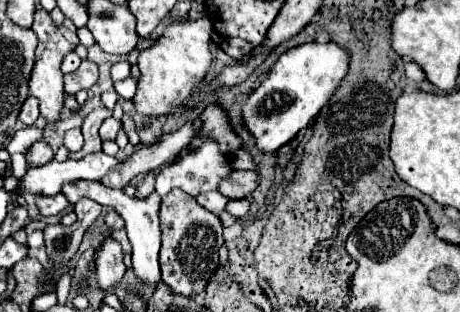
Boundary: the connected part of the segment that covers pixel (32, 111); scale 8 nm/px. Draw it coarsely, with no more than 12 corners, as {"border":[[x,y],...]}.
{"border":[[32,95],[24,101],[18,119],[34,125],[40,117],[38,101]]}

